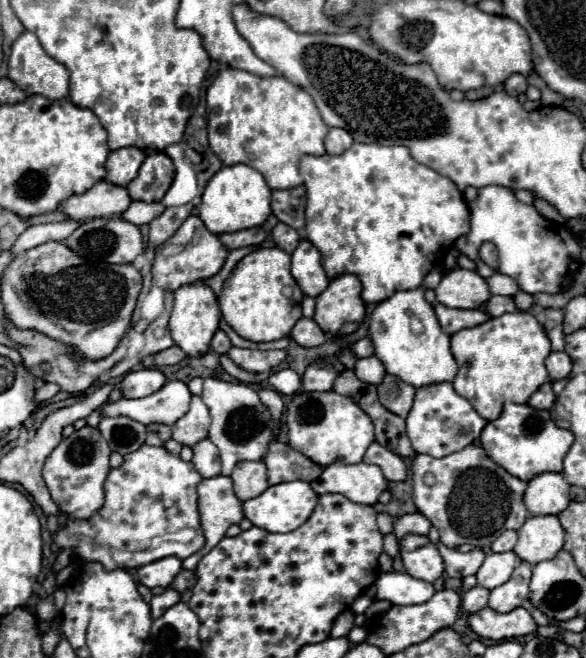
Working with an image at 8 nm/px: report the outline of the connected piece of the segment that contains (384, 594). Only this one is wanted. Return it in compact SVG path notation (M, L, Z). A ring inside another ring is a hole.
M406 572L380 574L376 580L376 588L378 588L378 592L376 592L378 600L388 600L398 606L424 604L436 592L432 584L428 584L424 580L416 580Z

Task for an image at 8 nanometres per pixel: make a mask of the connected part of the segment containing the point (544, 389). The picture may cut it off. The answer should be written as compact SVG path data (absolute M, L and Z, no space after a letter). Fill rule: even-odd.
M546 382L546 384L542 384L532 396L530 396L530 400L528 400L528 404L532 406L532 408L536 408L536 410L550 410L550 406L554 404L554 392L552 392L552 384L550 382Z

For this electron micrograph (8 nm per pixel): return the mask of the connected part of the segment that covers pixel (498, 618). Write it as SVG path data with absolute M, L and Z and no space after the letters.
M522 606L514 608L508 614L500 614L494 612L492 608L484 608L478 614L472 614L468 622L480 638L488 638L488 640L510 640L510 638L532 634L538 628L532 614Z

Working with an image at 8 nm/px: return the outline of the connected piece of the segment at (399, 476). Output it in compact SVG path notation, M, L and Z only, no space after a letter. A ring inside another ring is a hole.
M372 442L370 448L364 454L366 464L380 466L382 474L390 482L404 482L408 478L408 468L400 456L396 456L392 450L380 446L378 442Z

